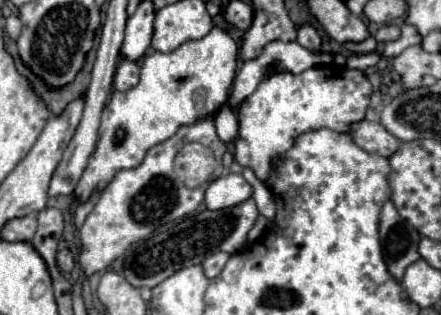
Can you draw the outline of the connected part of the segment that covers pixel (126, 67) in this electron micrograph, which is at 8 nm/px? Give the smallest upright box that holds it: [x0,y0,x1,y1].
[114,59,140,91]

